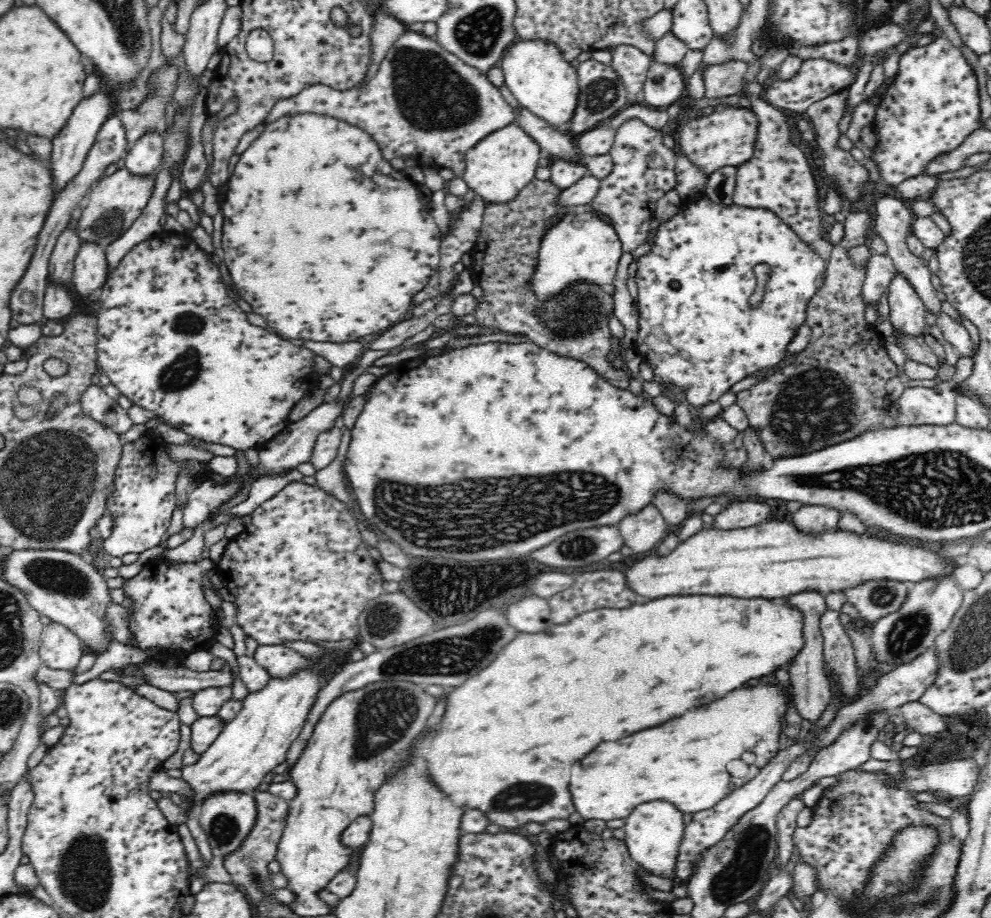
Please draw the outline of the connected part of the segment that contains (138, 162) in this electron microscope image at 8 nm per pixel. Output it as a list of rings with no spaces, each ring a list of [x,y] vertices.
[[[154,131],[141,136],[126,153],[126,169],[140,177],[154,173],[163,157],[163,142],[162,135]]]

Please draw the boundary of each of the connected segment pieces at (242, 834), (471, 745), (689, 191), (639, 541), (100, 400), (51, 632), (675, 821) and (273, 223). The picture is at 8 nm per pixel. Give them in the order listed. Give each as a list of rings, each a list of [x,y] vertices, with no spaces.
[[[214,792],[208,798],[204,798],[199,806],[199,821],[202,828],[206,831],[209,845],[209,863],[203,877],[190,879],[191,894],[198,894],[204,886],[204,882],[220,882],[226,884],[234,884],[232,875],[224,868],[222,858],[230,852],[234,852],[242,840],[248,836],[248,832],[252,830],[254,822],[256,822],[257,808],[255,798],[251,792]]]
[[[673,595],[672,597],[660,597],[648,604],[636,604],[626,610],[610,610],[610,608],[596,609],[575,616],[570,624],[552,623],[546,630],[536,634],[518,631],[518,638],[514,638],[506,648],[500,650],[498,658],[484,668],[480,674],[468,678],[462,686],[454,688],[448,694],[448,704],[444,718],[434,734],[432,748],[426,754],[426,768],[424,777],[430,779],[434,785],[438,785],[452,801],[458,805],[462,812],[470,809],[478,809],[486,815],[488,824],[507,828],[511,832],[524,827],[529,822],[546,824],[550,820],[566,820],[576,812],[568,782],[570,782],[570,770],[572,764],[582,760],[582,756],[590,754],[600,742],[604,740],[620,740],[624,736],[630,736],[638,730],[658,726],[670,718],[682,716],[686,710],[700,704],[704,698],[722,696],[734,688],[744,686],[750,680],[760,680],[762,676],[774,674],[778,666],[787,666],[788,660],[798,654],[802,648],[802,615],[794,607],[780,604],[774,606],[774,600],[738,600],[730,596],[706,596],[706,595]]]
[[[677,151],[675,160],[675,172],[677,175],[677,190],[681,202],[697,203],[706,197],[706,187],[709,174],[695,166],[683,152]]]
[[[652,502],[634,516],[626,516],[617,528],[623,538],[623,544],[630,546],[634,554],[652,553],[652,550],[666,536],[668,524],[658,507]]]
[[[90,385],[81,396],[84,412],[96,422],[111,428],[117,435],[128,432],[134,421],[118,401],[108,397],[100,386]]]
[[[52,621],[44,627],[39,651],[45,666],[56,670],[72,670],[78,666],[85,648],[76,633]]]
[[[654,800],[654,802],[640,804],[632,814],[629,814],[623,827],[625,830],[624,843],[628,847],[632,860],[654,876],[676,880],[675,864],[678,862],[686,828],[684,814],[672,804]]]
[[[318,114],[288,115],[276,122],[268,123],[258,139],[240,155],[239,162],[232,176],[224,184],[221,194],[223,201],[221,213],[224,219],[221,238],[224,249],[223,262],[228,267],[242,298],[254,308],[254,313],[260,314],[266,320],[269,326],[267,328],[271,328],[273,332],[278,331],[278,334],[286,339],[352,342],[358,340],[359,336],[375,336],[385,329],[392,328],[411,310],[414,295],[428,284],[430,277],[438,270],[444,236],[436,221],[432,220],[427,203],[423,198],[420,200],[420,185],[416,186],[406,174],[400,174],[401,171],[394,169],[388,161],[380,154],[376,141],[368,133],[342,120]]]

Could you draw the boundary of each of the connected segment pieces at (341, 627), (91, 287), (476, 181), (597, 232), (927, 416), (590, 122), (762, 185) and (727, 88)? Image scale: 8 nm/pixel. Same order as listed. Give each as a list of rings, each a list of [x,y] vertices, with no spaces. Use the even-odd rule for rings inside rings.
[[[291,483],[283,490],[280,490],[276,496],[266,500],[264,504],[258,506],[250,514],[252,522],[246,525],[242,534],[238,534],[233,540],[225,546],[224,554],[216,562],[215,572],[223,581],[223,587],[228,589],[236,597],[236,614],[237,623],[244,629],[248,636],[252,636],[258,644],[278,644],[283,645],[286,640],[326,640],[326,642],[338,642],[338,640],[359,641],[359,624],[358,618],[361,612],[366,608],[370,600],[375,600],[385,593],[382,588],[383,576],[379,569],[379,563],[370,557],[365,542],[360,536],[361,532],[357,527],[357,520],[352,512],[346,509],[342,501],[337,500],[334,496],[326,493],[317,485],[309,486],[306,483]]]
[[[82,244],[75,256],[73,287],[82,297],[92,298],[92,294],[106,284],[110,276],[105,250],[98,244]]]
[[[512,122],[484,136],[466,151],[466,168],[461,178],[486,203],[508,202],[535,177],[542,152],[541,146],[520,125]]]
[[[578,210],[566,215],[545,234],[541,240],[538,268],[531,278],[531,290],[539,300],[548,300],[576,280],[610,286],[624,248],[613,225],[596,212]]]
[[[974,355],[961,357],[956,364],[956,374],[949,381],[942,382],[934,388],[924,386],[906,387],[903,394],[899,397],[899,412],[907,424],[940,425],[952,424],[956,422],[956,399],[958,383],[968,380],[974,368]]]
[[[592,58],[582,62],[577,67],[577,75],[580,87],[578,105],[570,123],[562,128],[563,131],[570,135],[582,134],[606,122],[611,117],[617,115],[622,109],[625,109],[628,102],[624,83],[620,80],[618,73],[612,66],[602,64]]]
[[[758,95],[748,97],[748,100],[752,102],[752,111],[758,122],[756,142],[750,160],[736,166],[733,204],[772,211],[810,246],[826,240],[829,229],[823,221],[824,213],[819,204],[818,186],[806,154],[788,143],[795,137],[786,114],[767,104],[764,99],[758,98]]]
[[[730,60],[724,64],[710,65],[703,74],[706,98],[720,98],[740,92],[742,78],[751,73],[749,67],[745,60]]]

